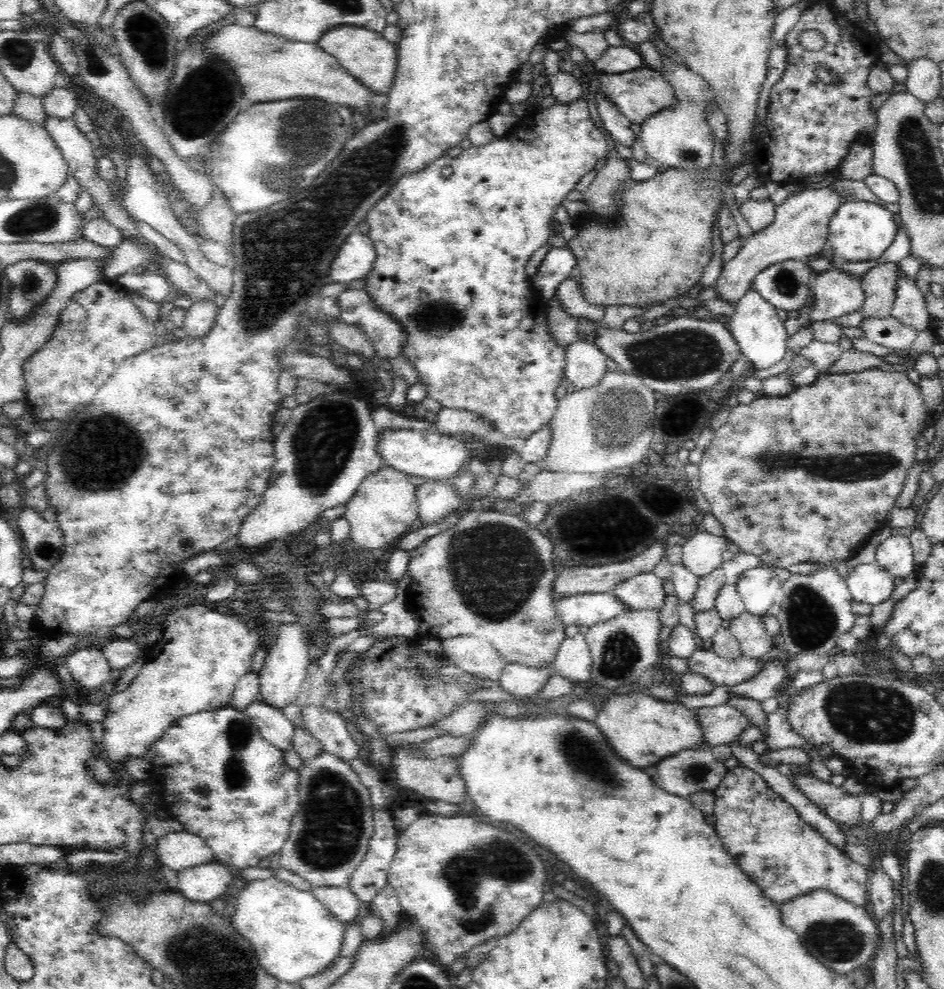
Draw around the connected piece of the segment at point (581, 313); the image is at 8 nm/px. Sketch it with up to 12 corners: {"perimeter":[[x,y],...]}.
{"perimeter":[[577,276],[564,280],[556,297],[576,319],[599,322],[606,305],[586,299]]}

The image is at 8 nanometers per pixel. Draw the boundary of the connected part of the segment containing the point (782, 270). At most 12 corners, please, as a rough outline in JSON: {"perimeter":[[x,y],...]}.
{"perimeter":[[803,260],[768,266],[753,280],[764,300],[786,312],[812,299]]}

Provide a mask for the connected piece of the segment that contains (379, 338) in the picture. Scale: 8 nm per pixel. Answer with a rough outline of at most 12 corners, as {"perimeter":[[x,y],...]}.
{"perimeter":[[365,290],[337,299],[339,320],[362,329],[374,357],[401,354],[406,332]]}

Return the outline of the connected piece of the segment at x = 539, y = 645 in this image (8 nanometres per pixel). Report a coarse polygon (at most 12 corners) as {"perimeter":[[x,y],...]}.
{"perimeter":[[471,511],[409,552],[418,639],[552,667],[554,544]]}

